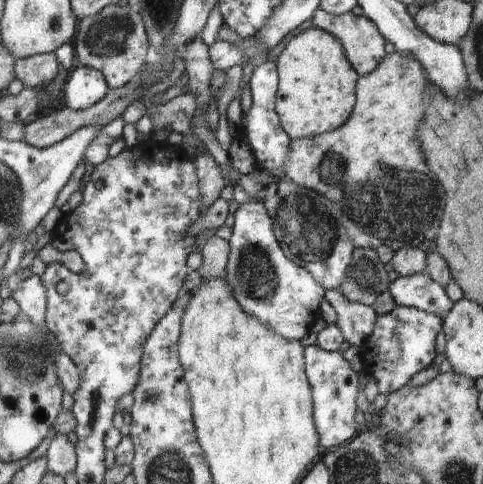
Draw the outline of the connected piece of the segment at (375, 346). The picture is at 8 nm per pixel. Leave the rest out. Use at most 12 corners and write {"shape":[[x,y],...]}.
{"shape":[[396,305],[376,317],[365,371],[392,394],[428,368],[439,316]]}

